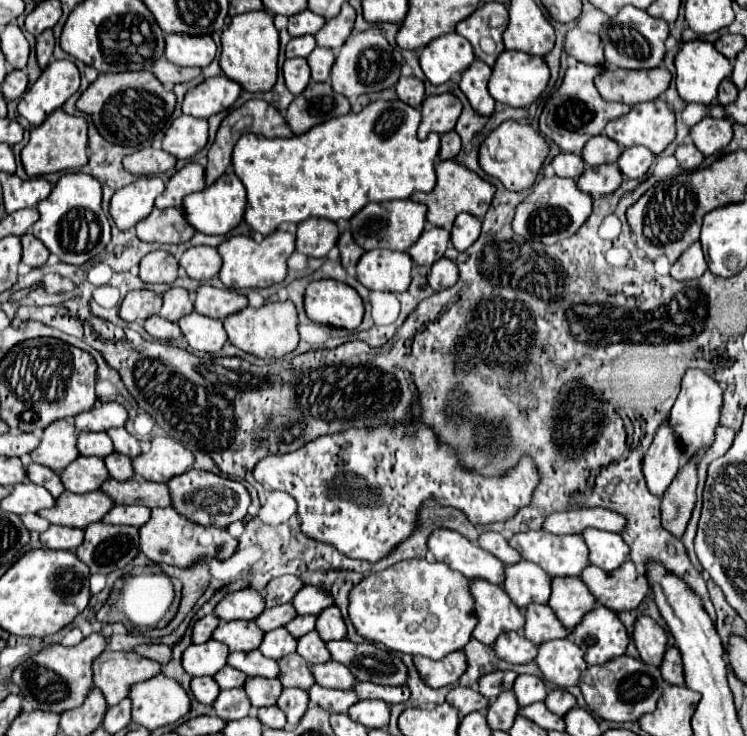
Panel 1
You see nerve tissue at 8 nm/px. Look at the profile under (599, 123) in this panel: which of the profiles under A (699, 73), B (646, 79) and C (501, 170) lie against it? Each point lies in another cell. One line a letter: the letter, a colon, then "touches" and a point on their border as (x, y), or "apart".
A: apart
B: touches (600, 93)
C: touches (544, 136)

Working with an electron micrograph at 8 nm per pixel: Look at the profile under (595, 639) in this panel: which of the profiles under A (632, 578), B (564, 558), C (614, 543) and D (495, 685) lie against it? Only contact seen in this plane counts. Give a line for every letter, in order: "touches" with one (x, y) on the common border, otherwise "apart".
A: touches (606, 607)
B: apart
C: apart
D: apart

